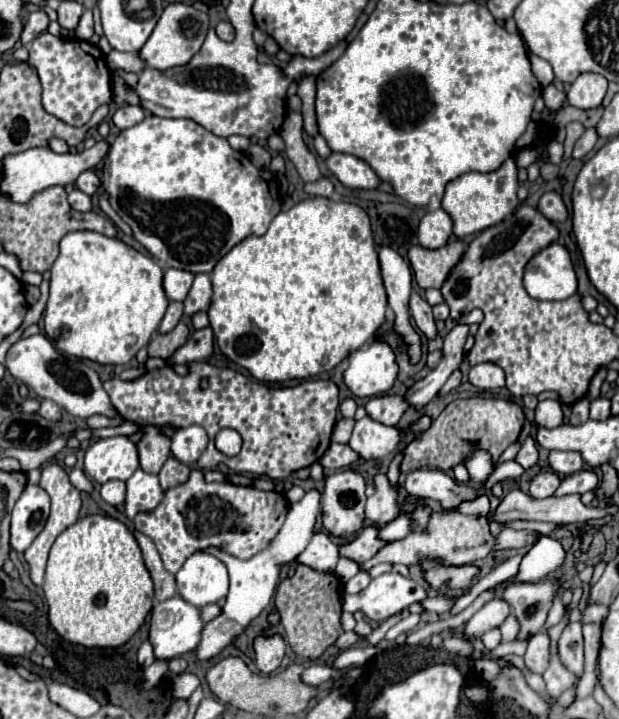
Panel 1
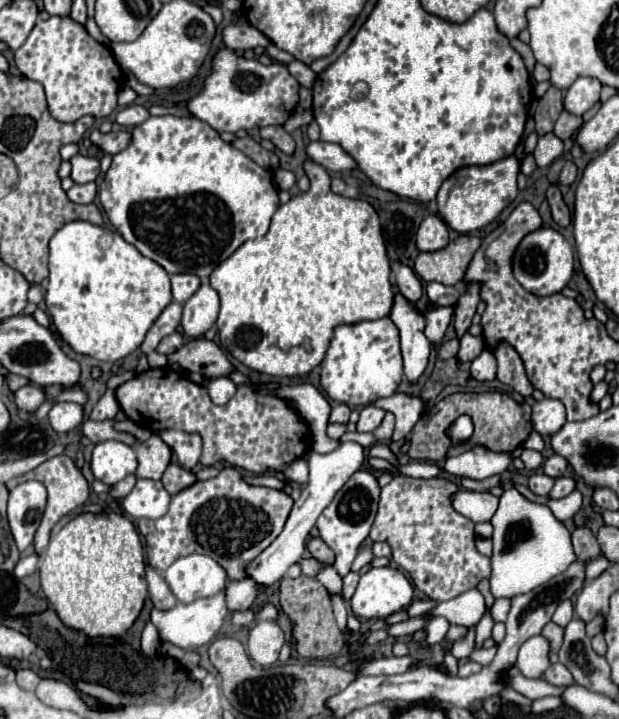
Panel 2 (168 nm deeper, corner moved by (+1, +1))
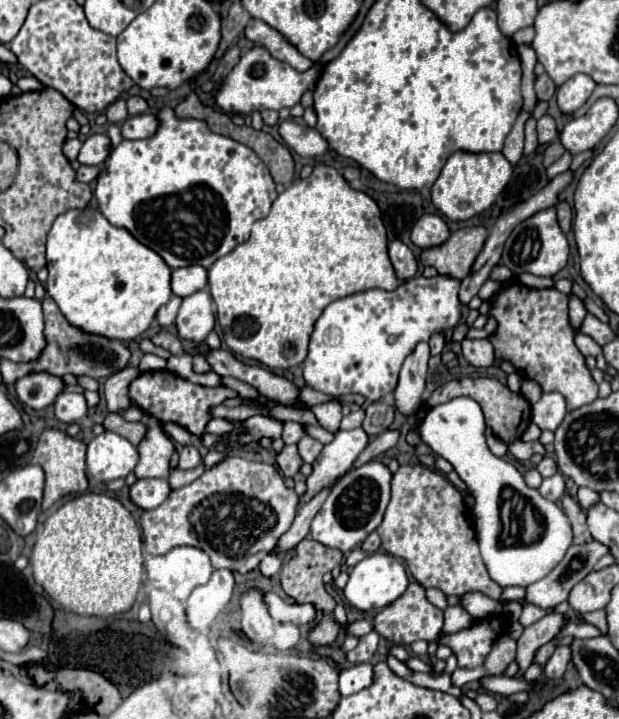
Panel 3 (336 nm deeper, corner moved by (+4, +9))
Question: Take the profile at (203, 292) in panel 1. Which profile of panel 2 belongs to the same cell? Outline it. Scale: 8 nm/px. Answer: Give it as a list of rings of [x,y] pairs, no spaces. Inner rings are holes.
[[[204,283],[186,303],[184,303],[184,313],[182,313],[182,329],[188,337],[196,339],[202,337],[218,317],[218,293]]]

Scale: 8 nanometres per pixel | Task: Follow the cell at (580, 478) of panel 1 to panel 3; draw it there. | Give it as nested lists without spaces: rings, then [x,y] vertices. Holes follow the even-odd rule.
[[[555,473],[551,477],[547,477],[541,487],[539,487],[539,493],[549,499],[549,501],[559,501],[563,495],[565,495],[565,479],[561,473]]]

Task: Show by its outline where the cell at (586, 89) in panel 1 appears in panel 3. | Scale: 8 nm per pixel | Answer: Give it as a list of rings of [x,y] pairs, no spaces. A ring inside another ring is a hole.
[[[585,73],[573,75],[569,81],[565,81],[557,89],[559,109],[563,113],[573,113],[575,109],[579,109],[589,99],[593,89],[595,89],[595,81],[589,75],[585,75]]]

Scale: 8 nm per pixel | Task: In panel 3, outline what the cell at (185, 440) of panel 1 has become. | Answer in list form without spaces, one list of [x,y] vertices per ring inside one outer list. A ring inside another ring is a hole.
[[[185,445],[179,453],[179,469],[193,469],[201,463],[201,455],[195,445]]]

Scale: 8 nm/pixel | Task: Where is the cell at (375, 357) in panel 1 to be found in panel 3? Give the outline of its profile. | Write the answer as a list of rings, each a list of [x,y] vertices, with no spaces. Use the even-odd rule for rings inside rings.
[[[413,277],[403,281],[395,291],[369,289],[363,293],[355,293],[333,301],[325,307],[323,315],[315,323],[315,331],[311,333],[309,355],[303,361],[303,377],[311,389],[321,393],[341,397],[347,393],[359,393],[367,401],[379,401],[387,393],[395,391],[399,369],[403,359],[413,351],[419,341],[427,341],[433,333],[445,331],[457,325],[461,317],[461,303],[457,299],[459,281],[451,277]]]

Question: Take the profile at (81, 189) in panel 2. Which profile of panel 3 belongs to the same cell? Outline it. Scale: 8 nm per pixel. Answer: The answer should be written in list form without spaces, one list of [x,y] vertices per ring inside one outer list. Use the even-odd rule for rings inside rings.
[[[81,165],[81,167],[77,169],[77,181],[81,181],[81,183],[91,183],[97,175],[99,175],[99,167]]]

